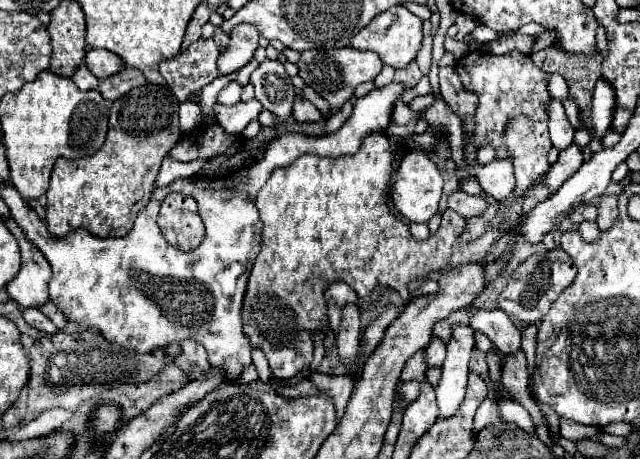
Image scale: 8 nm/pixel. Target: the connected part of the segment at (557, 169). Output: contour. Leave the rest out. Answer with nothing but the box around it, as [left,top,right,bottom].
[545,141,583,191]

